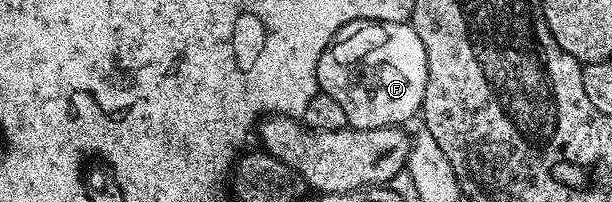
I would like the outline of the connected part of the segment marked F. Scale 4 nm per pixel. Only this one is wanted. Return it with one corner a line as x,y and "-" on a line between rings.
358,20
341,26
333,42
319,56
317,85
320,93
332,96
347,112
349,126
355,130
370,130
384,126
401,126
408,118
418,117
427,88
427,52
423,40
409,22
371,22

